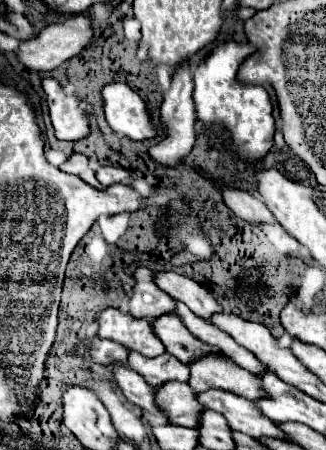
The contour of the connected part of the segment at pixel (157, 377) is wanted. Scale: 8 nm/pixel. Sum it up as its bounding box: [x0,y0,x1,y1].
[128,351,190,387]

